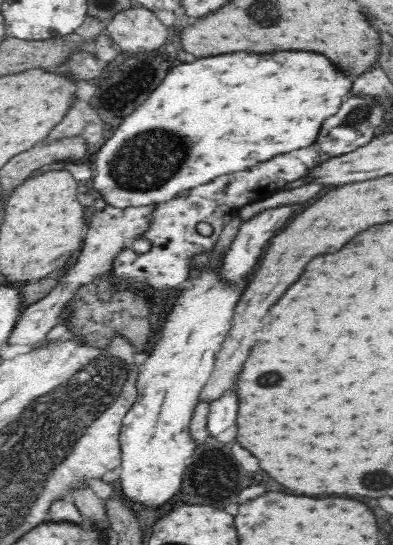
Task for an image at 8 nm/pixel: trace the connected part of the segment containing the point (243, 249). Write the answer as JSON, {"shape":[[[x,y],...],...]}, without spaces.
{"shape":[[[283,203],[279,207],[264,209],[253,215],[251,219],[243,221],[227,255],[225,255],[225,267],[221,271],[224,279],[228,279],[229,282],[238,282],[245,279],[247,275],[251,275],[261,255],[268,247],[270,239],[281,231],[281,227],[285,227],[285,223],[291,217],[295,217],[295,211],[299,211],[303,205],[305,203]]]}

